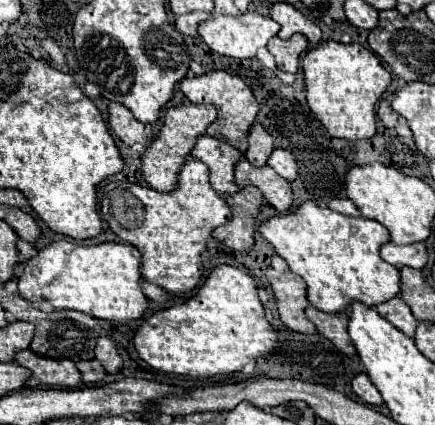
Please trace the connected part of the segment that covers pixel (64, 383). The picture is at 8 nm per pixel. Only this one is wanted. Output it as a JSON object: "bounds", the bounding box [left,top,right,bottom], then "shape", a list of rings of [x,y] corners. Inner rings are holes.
{"bounds":[16,350,82,388],"shape":[[[24,350],[16,354],[16,364],[28,368],[32,372],[26,388],[78,388],[82,384],[80,372],[72,360],[52,360],[46,356],[38,356],[32,350]]]}

